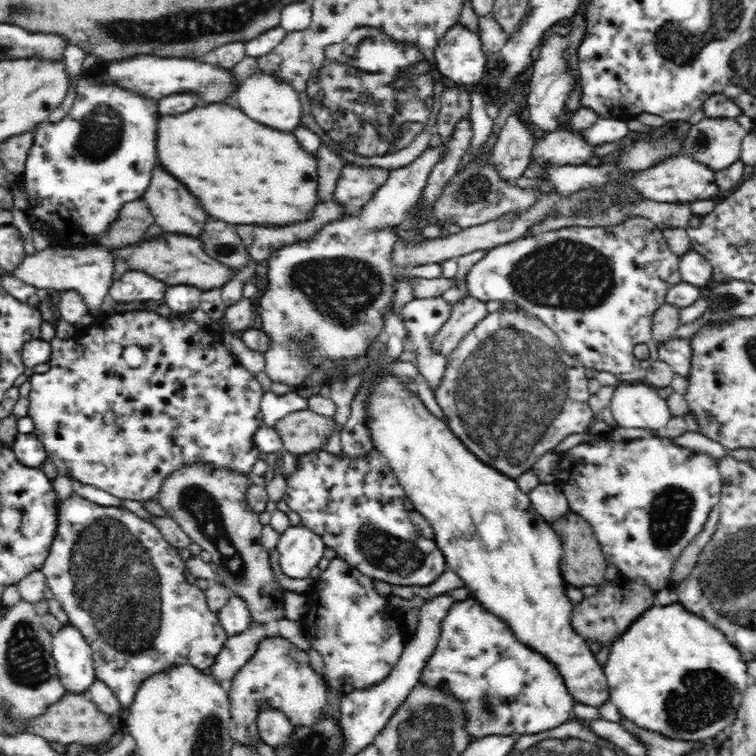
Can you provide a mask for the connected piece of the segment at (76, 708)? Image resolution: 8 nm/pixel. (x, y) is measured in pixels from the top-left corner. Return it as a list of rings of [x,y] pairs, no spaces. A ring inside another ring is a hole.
[[[64,693],[54,704],[51,704],[42,715],[36,716],[28,724],[28,731],[42,736],[47,741],[56,741],[62,744],[86,744],[86,746],[97,746],[103,748],[110,741],[110,736],[117,730],[112,724],[110,716],[106,716],[96,703],[90,700],[86,694],[69,695]]]

